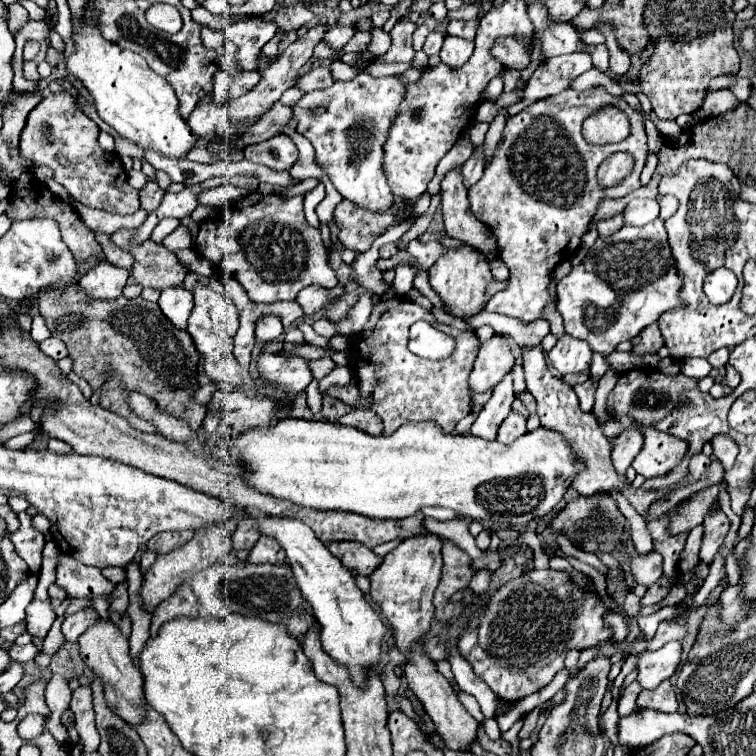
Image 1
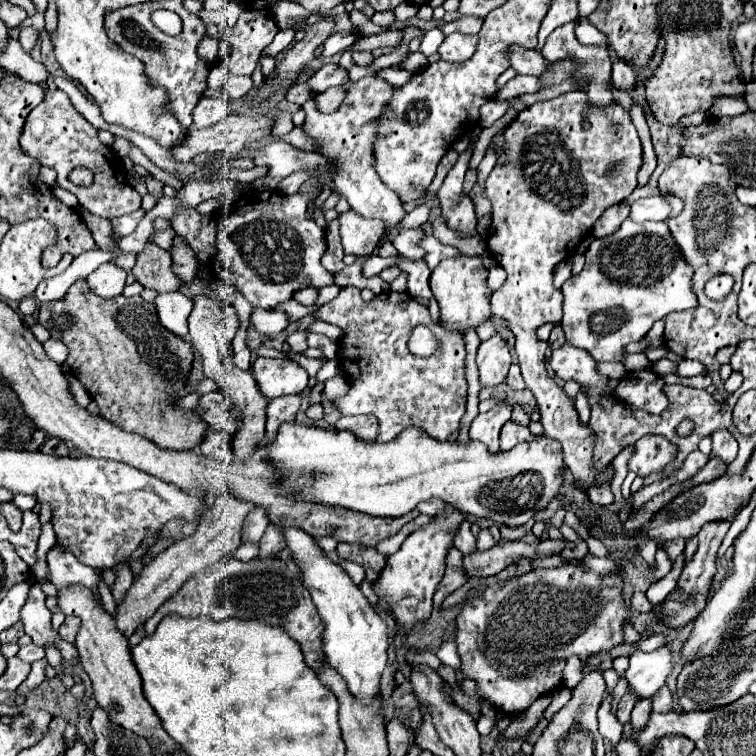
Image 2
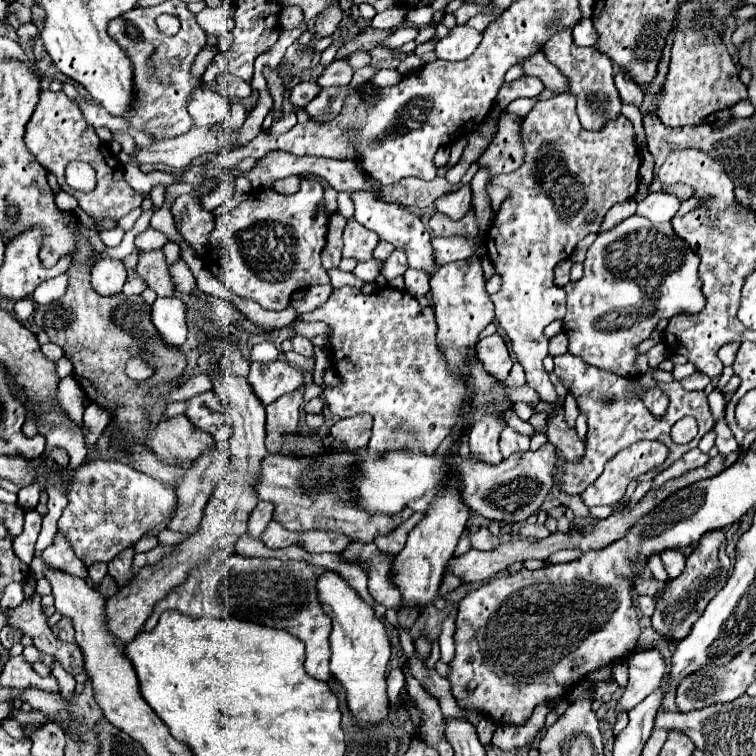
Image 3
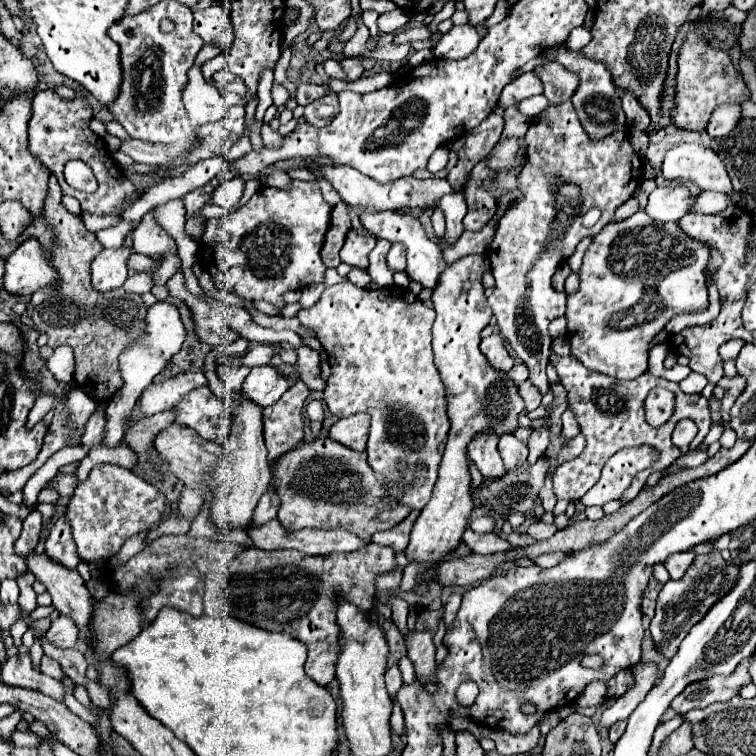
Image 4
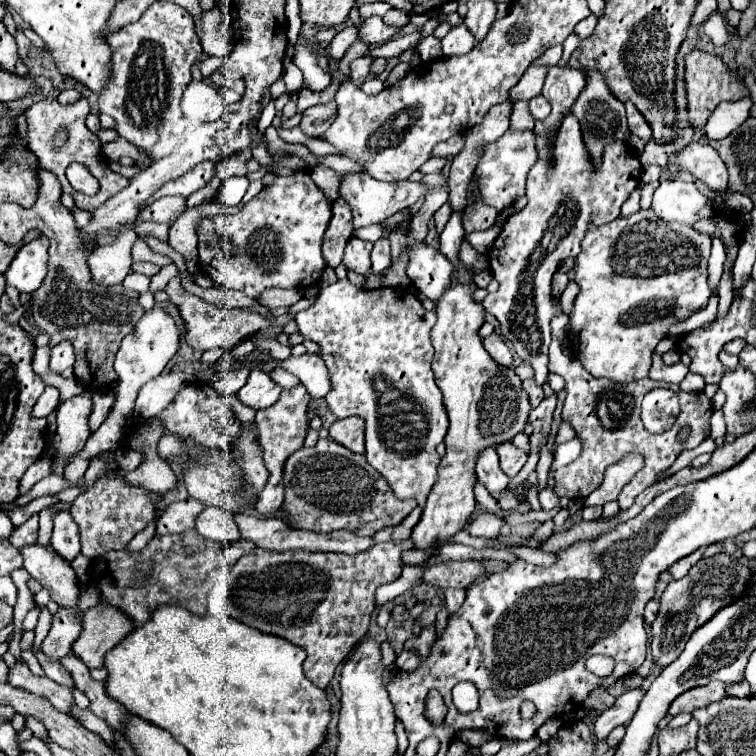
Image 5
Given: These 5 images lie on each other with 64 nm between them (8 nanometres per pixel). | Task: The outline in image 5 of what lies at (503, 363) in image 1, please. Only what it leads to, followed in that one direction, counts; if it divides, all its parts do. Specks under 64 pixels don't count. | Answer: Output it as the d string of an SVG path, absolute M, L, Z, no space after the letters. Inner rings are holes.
M490 334L490 336L484 338L482 342L484 342L486 352L492 356L492 360L494 360L496 364L506 366L506 368L512 366L512 352L510 352L510 348L506 346L506 342L504 342L498 334Z

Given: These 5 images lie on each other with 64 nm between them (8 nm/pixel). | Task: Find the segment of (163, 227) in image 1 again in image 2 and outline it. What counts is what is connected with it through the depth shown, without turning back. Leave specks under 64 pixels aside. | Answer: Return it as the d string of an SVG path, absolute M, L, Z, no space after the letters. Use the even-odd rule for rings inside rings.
M172 224L168 226L168 228L164 228L164 230L156 230L154 232L154 242L160 246L160 248L164 248L164 250L170 250L170 246L172 246L172 238L174 238L174 228L172 228Z

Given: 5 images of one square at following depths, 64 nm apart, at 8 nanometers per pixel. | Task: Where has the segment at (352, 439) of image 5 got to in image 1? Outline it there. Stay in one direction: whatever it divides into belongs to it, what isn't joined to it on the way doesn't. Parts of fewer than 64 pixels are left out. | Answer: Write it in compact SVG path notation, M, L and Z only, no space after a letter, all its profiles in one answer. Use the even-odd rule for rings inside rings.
M354 408L352 412L344 414L338 422L344 424L344 426L354 426L358 430L364 430L364 432L368 432L372 436L378 436L384 430L380 416L376 412L372 412L372 410L368 410L368 408Z

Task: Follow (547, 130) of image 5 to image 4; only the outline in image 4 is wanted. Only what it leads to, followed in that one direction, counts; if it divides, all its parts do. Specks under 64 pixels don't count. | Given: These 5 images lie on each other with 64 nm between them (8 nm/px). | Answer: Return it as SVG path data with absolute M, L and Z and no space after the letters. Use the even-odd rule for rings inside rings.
M546 62L546 64L536 66L534 74L538 74L538 78L542 80L544 94L554 104L568 100L572 96L572 92L576 90L576 84L578 84L576 76L556 62Z

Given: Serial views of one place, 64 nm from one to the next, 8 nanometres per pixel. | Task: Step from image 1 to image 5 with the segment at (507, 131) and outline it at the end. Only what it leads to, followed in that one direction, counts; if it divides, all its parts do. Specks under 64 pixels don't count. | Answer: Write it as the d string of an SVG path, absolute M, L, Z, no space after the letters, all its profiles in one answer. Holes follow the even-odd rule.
M568 112L556 130L552 138L544 138L542 134L536 134L536 154L538 160L530 168L526 178L526 198L528 204L512 214L504 226L498 238L494 240L488 260L492 266L492 274L498 280L500 288L494 294L488 294L484 298L484 308L490 312L498 322L504 338L514 346L514 352L528 362L534 368L534 380L538 386L544 384L548 376L548 344L550 344L550 320L558 314L562 314L562 304L552 296L552 276L558 270L560 262L568 256L576 256L580 252L580 242L584 240L588 232L588 222L596 222L596 226L608 224L610 220L616 220L620 214L620 206L628 200L632 190L638 184L638 178L642 176L642 164L636 156L632 156L626 142L614 140L604 146L604 154L600 164L596 164L584 144L580 124L572 112Z

